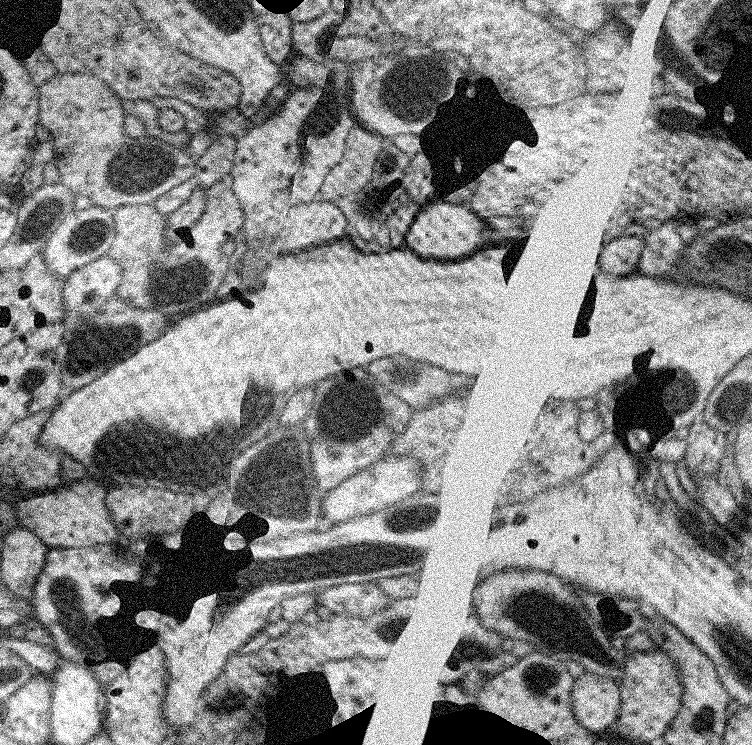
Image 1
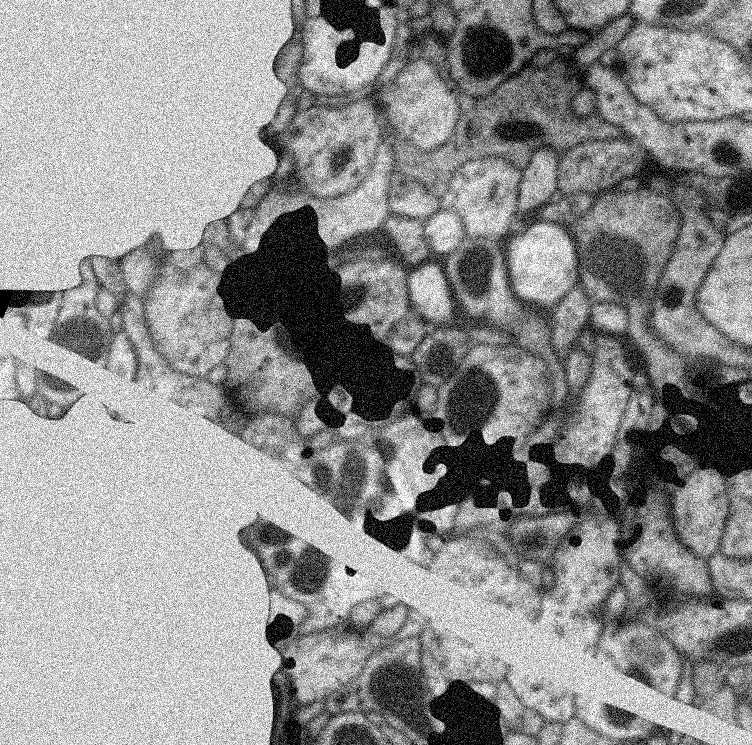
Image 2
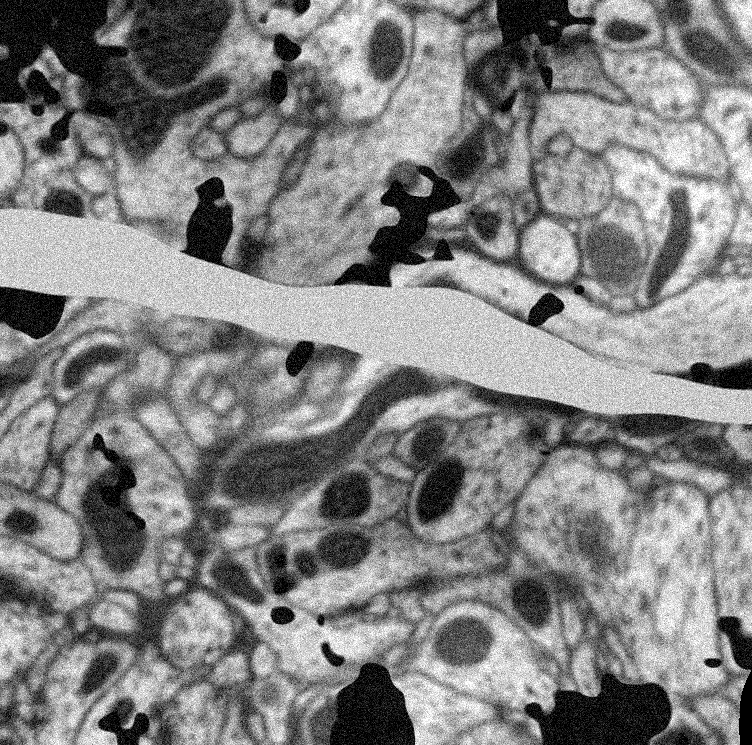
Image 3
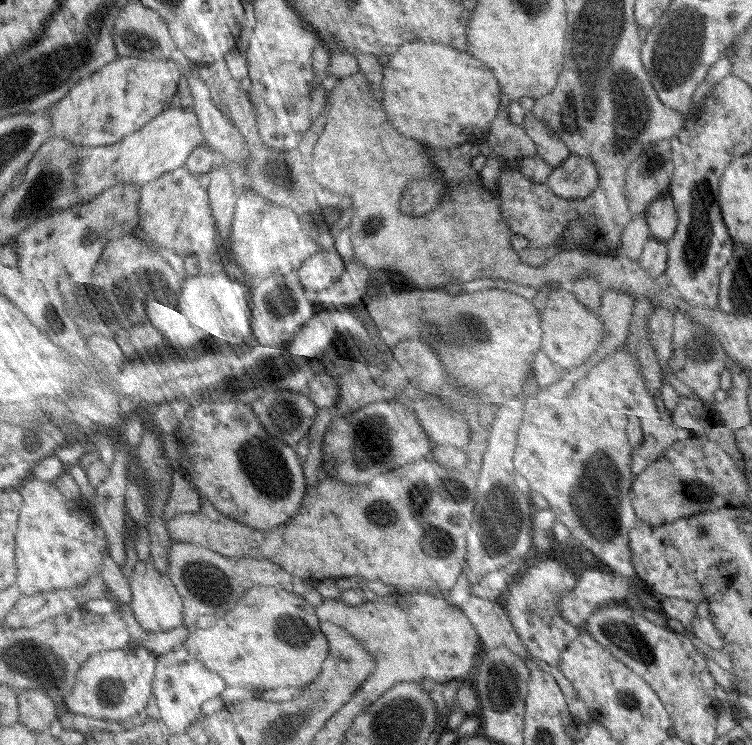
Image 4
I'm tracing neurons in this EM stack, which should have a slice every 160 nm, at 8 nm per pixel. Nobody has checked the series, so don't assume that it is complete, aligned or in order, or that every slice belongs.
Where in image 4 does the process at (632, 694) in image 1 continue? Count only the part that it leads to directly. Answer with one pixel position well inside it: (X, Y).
(45, 657)

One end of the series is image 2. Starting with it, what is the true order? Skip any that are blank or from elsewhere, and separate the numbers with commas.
2, 4, 3, 1

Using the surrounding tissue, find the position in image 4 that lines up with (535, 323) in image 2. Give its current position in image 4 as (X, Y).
(187, 374)

